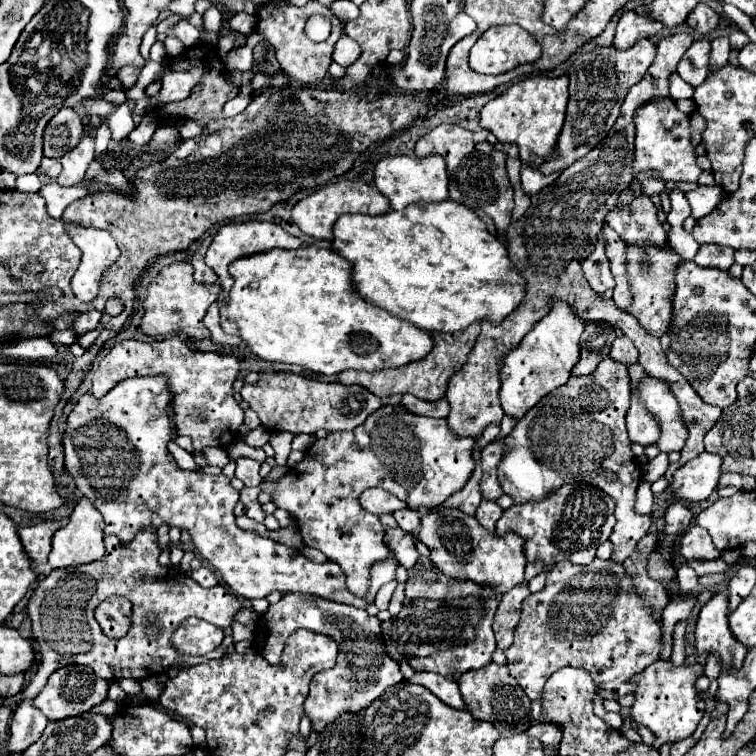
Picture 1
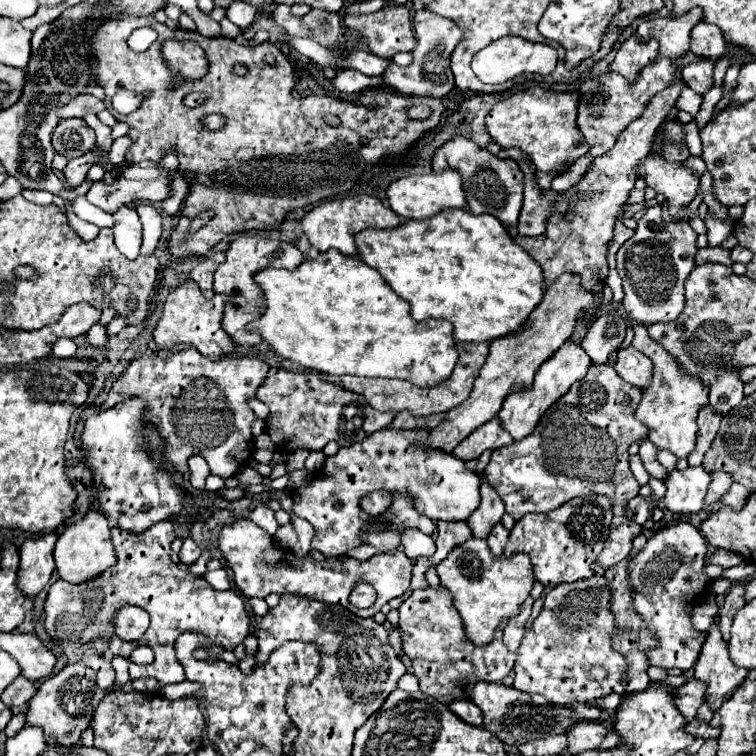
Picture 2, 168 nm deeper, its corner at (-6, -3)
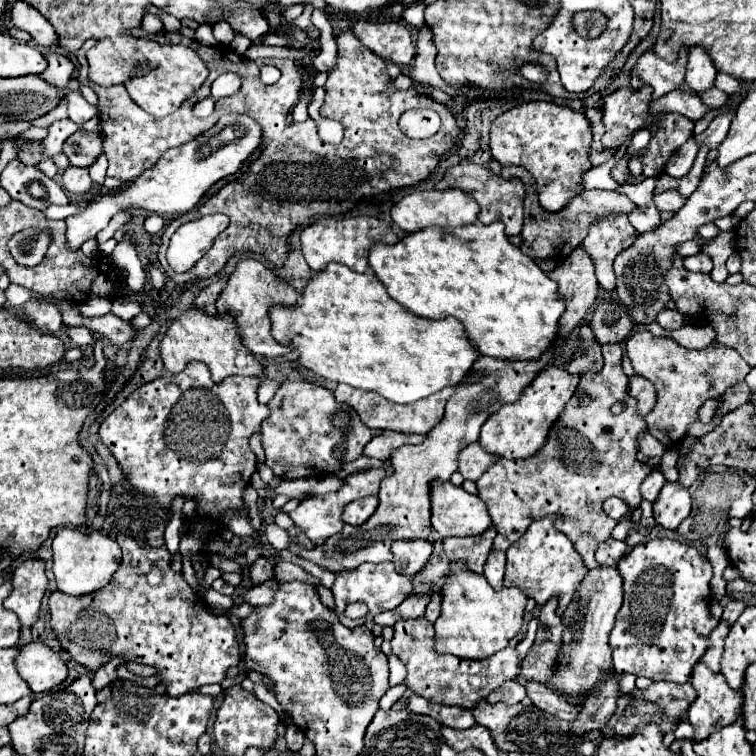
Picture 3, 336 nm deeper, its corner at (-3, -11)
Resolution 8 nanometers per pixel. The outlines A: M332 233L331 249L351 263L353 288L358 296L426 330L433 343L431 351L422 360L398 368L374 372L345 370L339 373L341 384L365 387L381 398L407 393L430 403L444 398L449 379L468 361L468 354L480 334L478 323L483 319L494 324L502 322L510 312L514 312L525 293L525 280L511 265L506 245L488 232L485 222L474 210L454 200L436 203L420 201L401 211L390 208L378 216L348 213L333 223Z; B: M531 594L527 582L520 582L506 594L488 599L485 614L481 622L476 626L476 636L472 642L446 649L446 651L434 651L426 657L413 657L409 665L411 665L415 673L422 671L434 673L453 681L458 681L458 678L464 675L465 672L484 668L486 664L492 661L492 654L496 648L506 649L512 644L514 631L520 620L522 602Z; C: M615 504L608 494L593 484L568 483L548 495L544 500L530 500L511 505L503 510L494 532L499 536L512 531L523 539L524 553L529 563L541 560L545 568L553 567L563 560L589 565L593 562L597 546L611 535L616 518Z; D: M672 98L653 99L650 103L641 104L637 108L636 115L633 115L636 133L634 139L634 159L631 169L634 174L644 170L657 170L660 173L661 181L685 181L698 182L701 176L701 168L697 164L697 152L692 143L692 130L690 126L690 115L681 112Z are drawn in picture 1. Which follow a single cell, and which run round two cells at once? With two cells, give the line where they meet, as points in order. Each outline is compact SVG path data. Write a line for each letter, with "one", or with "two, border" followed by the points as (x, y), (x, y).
A: two, border (477, 323), (473, 321), (466, 327), (452, 332), (432, 331), (430, 333)
B: two, border (500, 597), (491, 625), (496, 647)
C: one
D: one

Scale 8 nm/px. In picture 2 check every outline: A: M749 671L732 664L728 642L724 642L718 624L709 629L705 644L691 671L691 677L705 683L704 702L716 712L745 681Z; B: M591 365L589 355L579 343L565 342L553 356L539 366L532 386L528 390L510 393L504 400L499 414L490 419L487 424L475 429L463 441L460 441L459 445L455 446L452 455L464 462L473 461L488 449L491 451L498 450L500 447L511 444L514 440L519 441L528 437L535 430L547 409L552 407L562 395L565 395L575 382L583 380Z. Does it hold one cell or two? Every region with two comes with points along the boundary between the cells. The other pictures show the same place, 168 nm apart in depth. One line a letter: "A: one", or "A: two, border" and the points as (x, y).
A: one
B: two, border (496, 415), (500, 425), (514, 439)

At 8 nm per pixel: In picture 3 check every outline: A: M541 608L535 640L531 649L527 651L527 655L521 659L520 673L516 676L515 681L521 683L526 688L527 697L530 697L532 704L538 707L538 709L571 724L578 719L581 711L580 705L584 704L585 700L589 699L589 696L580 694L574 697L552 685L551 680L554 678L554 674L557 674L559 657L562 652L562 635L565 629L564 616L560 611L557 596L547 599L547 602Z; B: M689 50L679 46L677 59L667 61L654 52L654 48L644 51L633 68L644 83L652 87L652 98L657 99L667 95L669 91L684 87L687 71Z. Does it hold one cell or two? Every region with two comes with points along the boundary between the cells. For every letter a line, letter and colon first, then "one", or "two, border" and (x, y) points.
A: two, border (519, 673), (519, 676), (525, 681), (537, 682), (549, 689), (560, 699), (579, 705)
B: one

